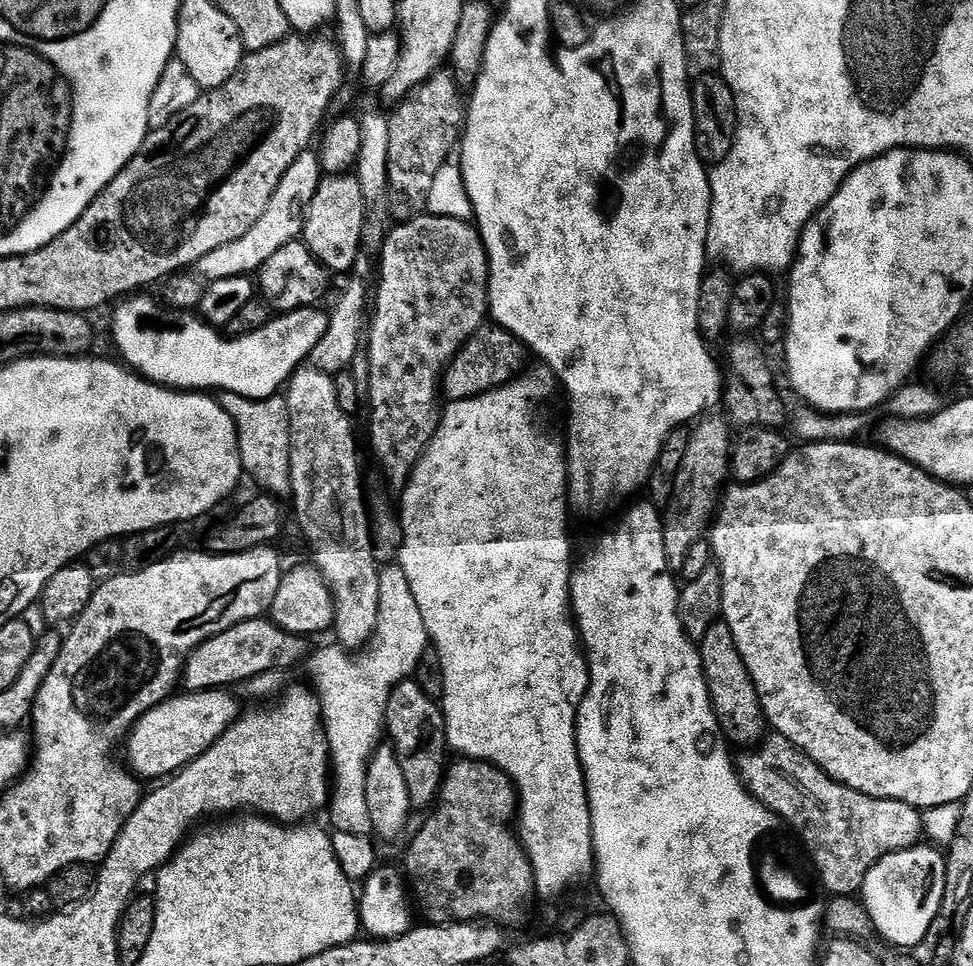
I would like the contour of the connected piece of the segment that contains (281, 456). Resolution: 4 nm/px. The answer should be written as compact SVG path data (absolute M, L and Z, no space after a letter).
M233 392L219 395L220 405L235 422L237 436L241 441L241 467L256 480L263 491L278 498L291 493L289 482L289 424L287 407L279 399L246 399Z

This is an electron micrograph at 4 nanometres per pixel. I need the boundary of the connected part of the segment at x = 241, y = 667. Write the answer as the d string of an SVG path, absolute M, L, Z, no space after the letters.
M271 619L247 620L217 636L211 636L189 652L182 665L183 691L210 692L224 690L227 684L249 682L256 675L275 673L276 668L292 668L300 659L309 655L309 641L303 636L295 636L282 630Z

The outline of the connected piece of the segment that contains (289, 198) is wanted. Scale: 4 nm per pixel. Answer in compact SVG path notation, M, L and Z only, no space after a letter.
M311 154L299 156L288 167L288 173L280 179L276 192L268 200L268 206L264 209L259 221L252 225L244 235L228 244L218 246L218 250L210 250L200 259L198 272L205 281L221 280L222 278L234 278L259 273L265 262L282 246L293 243L302 232L302 205L316 191L317 184L322 179L322 164Z

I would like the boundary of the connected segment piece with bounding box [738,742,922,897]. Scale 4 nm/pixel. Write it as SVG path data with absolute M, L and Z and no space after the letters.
M787 742L768 744L757 752L748 752L738 760L738 775L745 788L754 799L764 804L781 821L784 820L800 835L806 851L812 855L812 864L820 875L826 891L833 897L851 897L859 893L866 873L878 863L882 857L891 852L900 852L903 848L911 848L922 836L922 816L915 808L897 800L883 800L862 794L845 784L838 783L825 774L809 756L805 756L799 748Z

